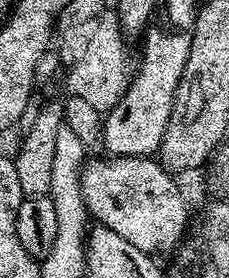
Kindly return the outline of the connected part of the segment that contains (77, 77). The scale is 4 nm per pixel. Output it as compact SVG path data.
M104 16L96 23L84 55L69 67L66 80L69 90L86 105L101 114L107 113L120 102L130 81L126 36L114 16Z

